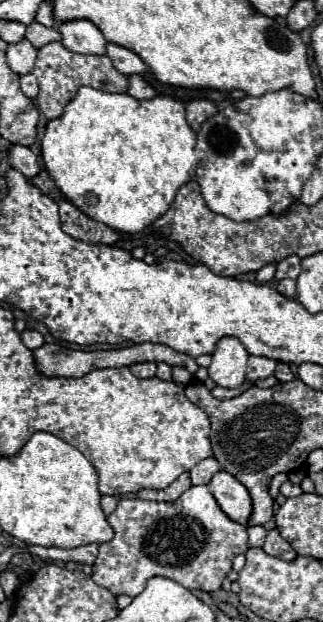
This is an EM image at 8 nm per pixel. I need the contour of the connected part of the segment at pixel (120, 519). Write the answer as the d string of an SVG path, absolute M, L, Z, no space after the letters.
M207 485L191 486L173 503L157 503L143 499L121 499L117 509L107 517L115 535L111 541L99 545L99 555L93 563L93 581L101 587L107 587L113 595L139 595L145 583L151 577L169 577L187 589L217 591L223 583L223 577L231 571L235 555L245 553L247 545L247 527L227 519L219 503L211 495Z

